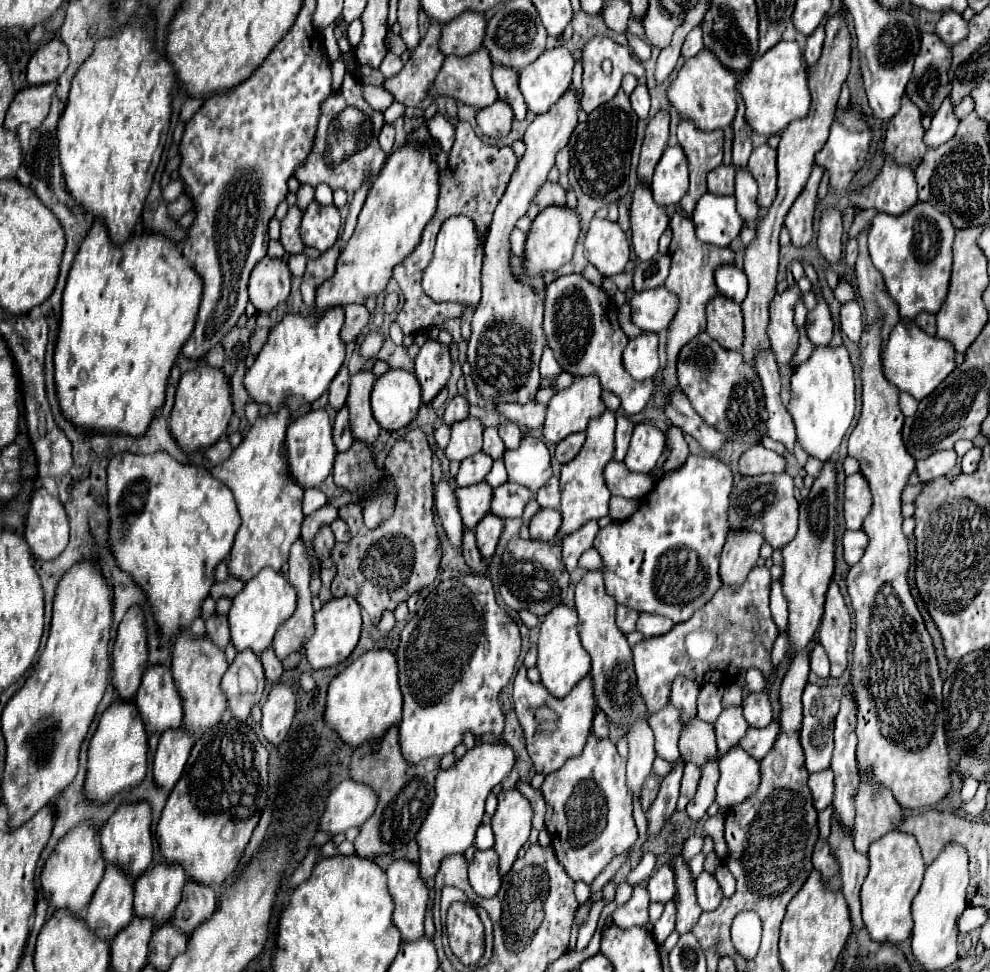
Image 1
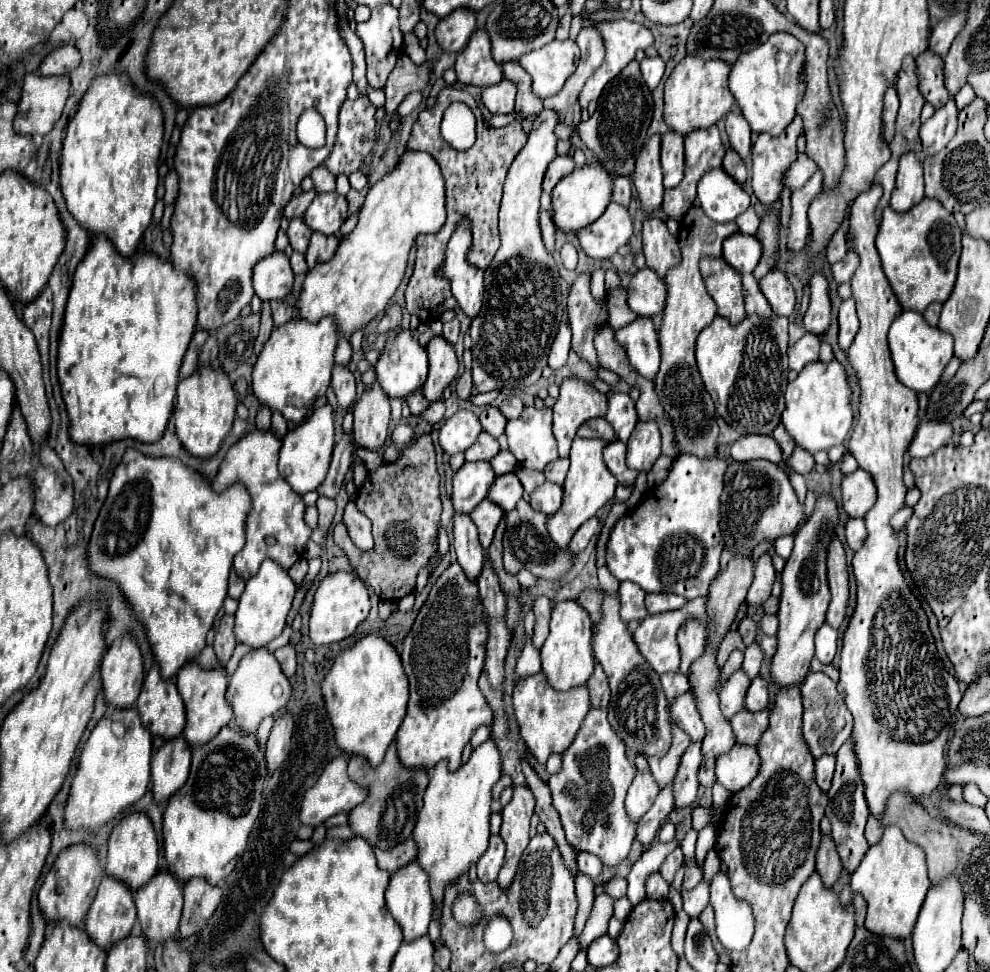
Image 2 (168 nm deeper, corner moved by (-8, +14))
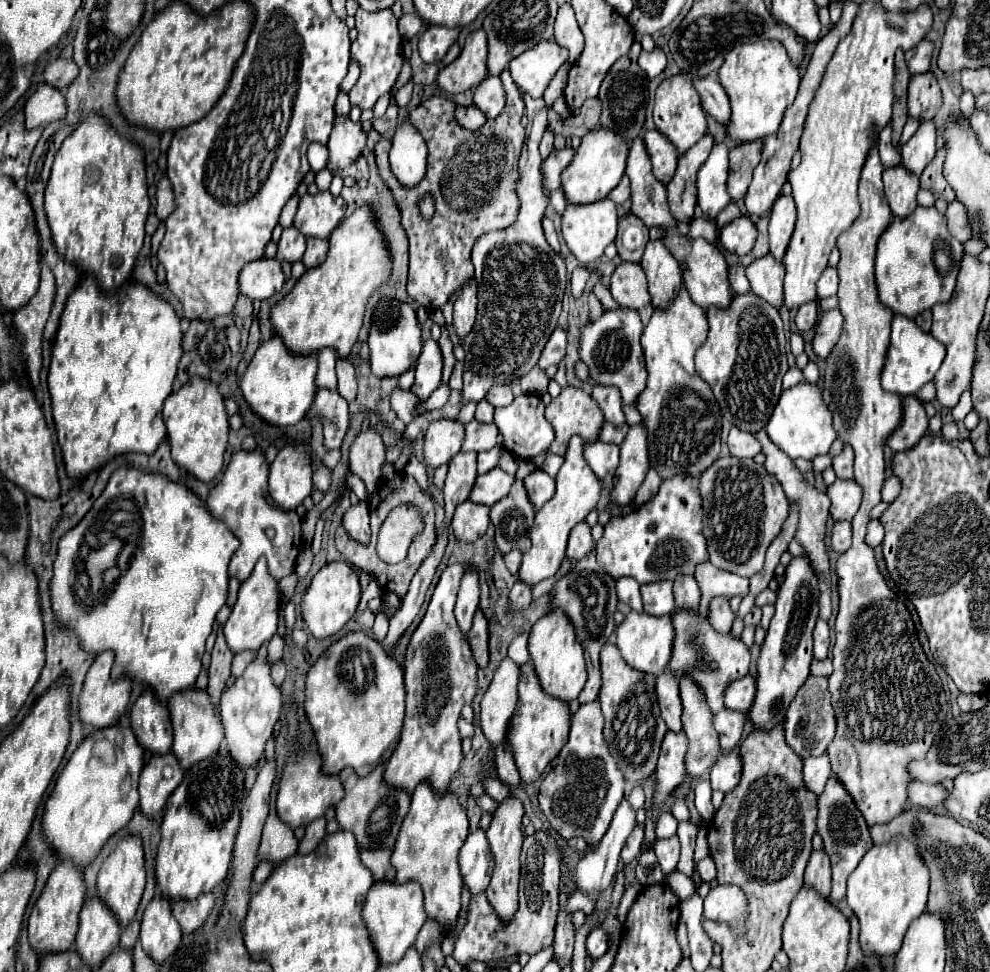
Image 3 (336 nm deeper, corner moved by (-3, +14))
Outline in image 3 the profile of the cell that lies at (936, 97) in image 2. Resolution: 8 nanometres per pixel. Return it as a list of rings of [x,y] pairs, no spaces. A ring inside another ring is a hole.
[[[927,71],[913,75],[909,81],[909,115],[919,117],[921,121],[933,119],[941,105],[943,97],[935,73]]]

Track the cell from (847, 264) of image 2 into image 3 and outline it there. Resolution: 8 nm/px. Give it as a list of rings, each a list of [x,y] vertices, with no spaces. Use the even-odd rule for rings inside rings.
[[[827,267],[827,269],[821,273],[819,281],[817,281],[817,295],[819,295],[821,299],[831,297],[831,295],[837,293],[837,287],[839,287],[837,267]]]

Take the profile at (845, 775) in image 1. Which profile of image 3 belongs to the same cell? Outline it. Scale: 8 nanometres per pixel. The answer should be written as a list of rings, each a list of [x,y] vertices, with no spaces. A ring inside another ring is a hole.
[[[829,777],[825,791],[819,795],[819,817],[817,817],[817,833],[823,837],[825,851],[831,857],[831,867],[833,867],[833,889],[831,889],[831,901],[837,903],[839,899],[845,897],[845,883],[851,871],[859,865],[861,857],[873,847],[871,837],[869,837],[869,827],[857,809],[853,797],[847,793],[843,783],[839,783],[837,777]]]

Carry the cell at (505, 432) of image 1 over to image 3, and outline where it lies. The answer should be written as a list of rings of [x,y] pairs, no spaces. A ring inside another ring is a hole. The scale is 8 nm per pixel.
[[[495,385],[491,387],[491,391],[487,393],[487,401],[493,405],[493,407],[507,407],[511,405],[513,401],[513,393],[507,385]]]

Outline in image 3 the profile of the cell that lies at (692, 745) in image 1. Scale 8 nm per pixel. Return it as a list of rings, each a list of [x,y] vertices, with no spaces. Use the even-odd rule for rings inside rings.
[[[669,669],[667,673],[657,677],[657,699],[659,699],[659,707],[661,707],[661,717],[667,723],[667,727],[675,733],[683,731],[683,705],[681,705],[681,697],[679,697],[679,677],[675,677]]]

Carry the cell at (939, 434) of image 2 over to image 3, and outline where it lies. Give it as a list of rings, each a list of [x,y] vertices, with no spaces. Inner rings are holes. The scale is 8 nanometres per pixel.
[[[903,397],[903,425],[889,437],[889,447],[893,451],[907,451],[919,443],[919,439],[929,431],[929,417],[925,415],[923,403],[915,397]]]

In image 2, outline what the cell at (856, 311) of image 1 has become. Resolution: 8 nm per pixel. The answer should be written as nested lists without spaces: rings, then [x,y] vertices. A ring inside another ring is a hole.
[[[846,299],[842,301],[840,305],[840,311],[838,311],[838,325],[840,325],[840,331],[838,331],[838,345],[840,349],[848,349],[850,343],[854,341],[858,329],[860,329],[860,323],[858,323],[858,315],[856,315],[856,303],[854,299]]]

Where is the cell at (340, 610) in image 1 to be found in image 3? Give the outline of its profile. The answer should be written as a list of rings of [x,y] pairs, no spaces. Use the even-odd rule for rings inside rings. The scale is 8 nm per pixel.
[[[345,561],[329,563],[313,577],[313,581],[303,597],[303,603],[301,603],[301,615],[315,639],[327,639],[327,637],[339,633],[347,625],[347,621],[357,611],[359,599],[361,599],[359,575],[353,571],[353,567]]]

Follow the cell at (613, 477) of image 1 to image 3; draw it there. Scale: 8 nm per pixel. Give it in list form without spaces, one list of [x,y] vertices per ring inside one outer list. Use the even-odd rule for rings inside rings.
[[[601,441],[589,443],[585,447],[585,459],[587,459],[589,467],[593,469],[593,473],[603,481],[605,491],[611,493],[617,463],[619,463],[619,447],[611,445],[611,443],[601,443]]]

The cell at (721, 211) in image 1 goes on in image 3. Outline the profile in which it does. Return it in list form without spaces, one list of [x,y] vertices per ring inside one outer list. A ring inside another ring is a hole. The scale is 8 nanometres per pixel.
[[[717,143],[709,159],[697,173],[699,207],[707,215],[707,219],[715,219],[719,211],[723,211],[731,203],[727,191],[727,153],[729,149],[725,147],[725,143]]]

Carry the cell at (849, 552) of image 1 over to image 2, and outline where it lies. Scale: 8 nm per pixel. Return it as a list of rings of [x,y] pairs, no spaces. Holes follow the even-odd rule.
[[[848,519],[846,523],[846,543],[852,551],[858,551],[866,541],[864,519]]]

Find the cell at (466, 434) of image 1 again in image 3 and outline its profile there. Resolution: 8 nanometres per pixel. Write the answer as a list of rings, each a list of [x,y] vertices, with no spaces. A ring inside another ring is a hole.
[[[437,419],[427,427],[423,455],[431,469],[451,461],[461,451],[465,439],[465,425],[455,419]]]

